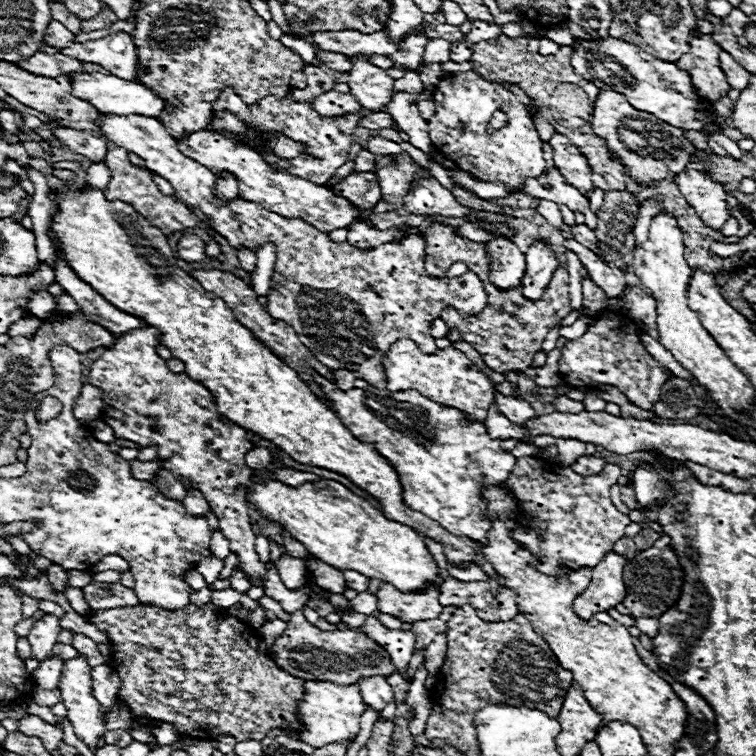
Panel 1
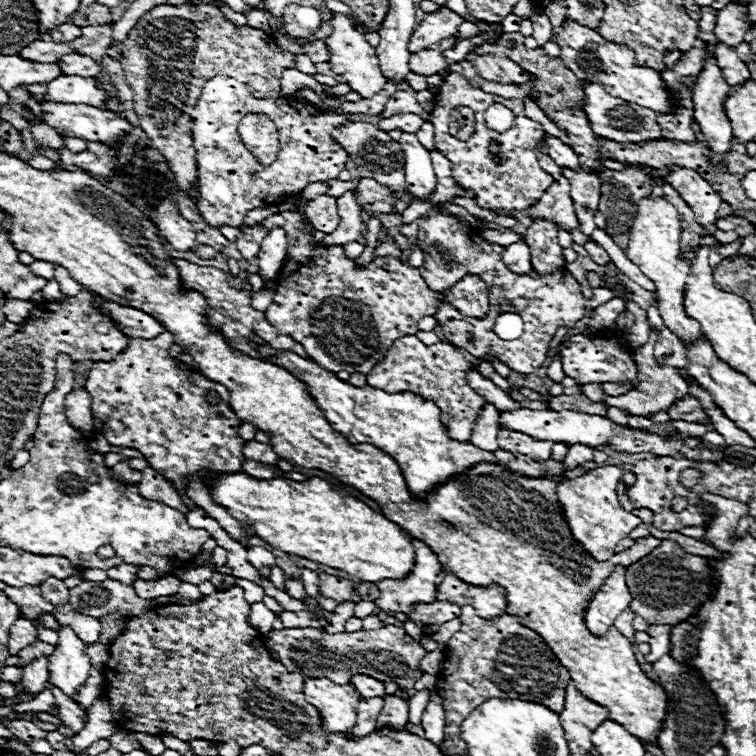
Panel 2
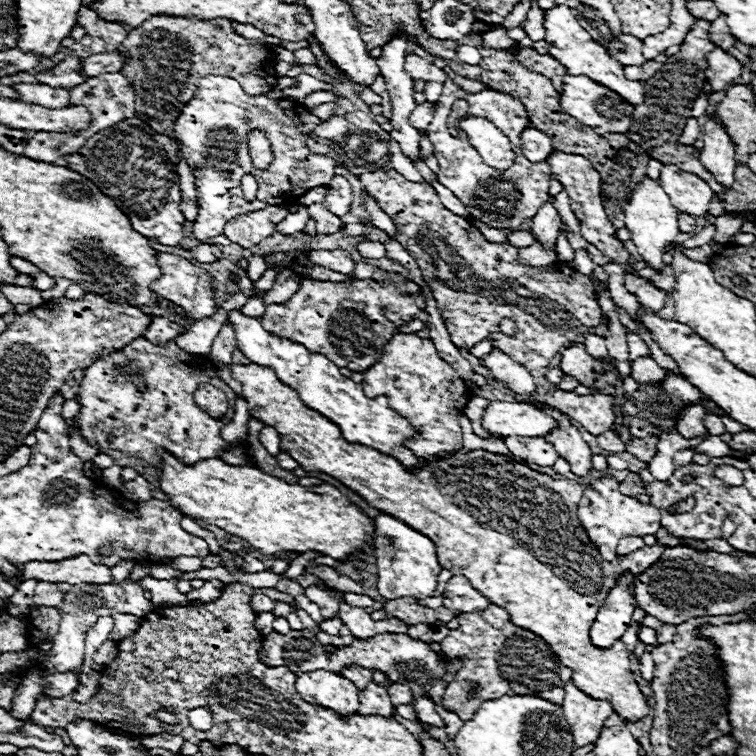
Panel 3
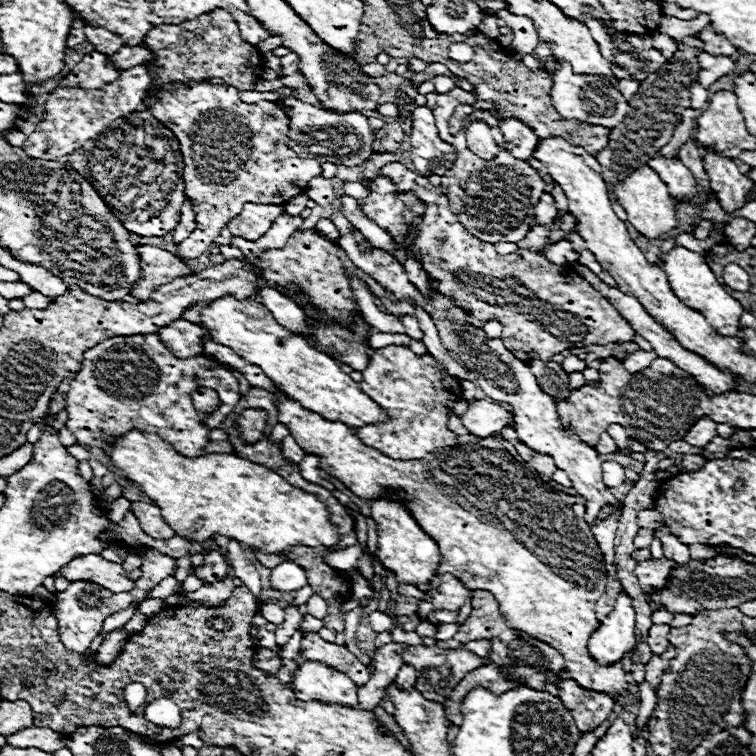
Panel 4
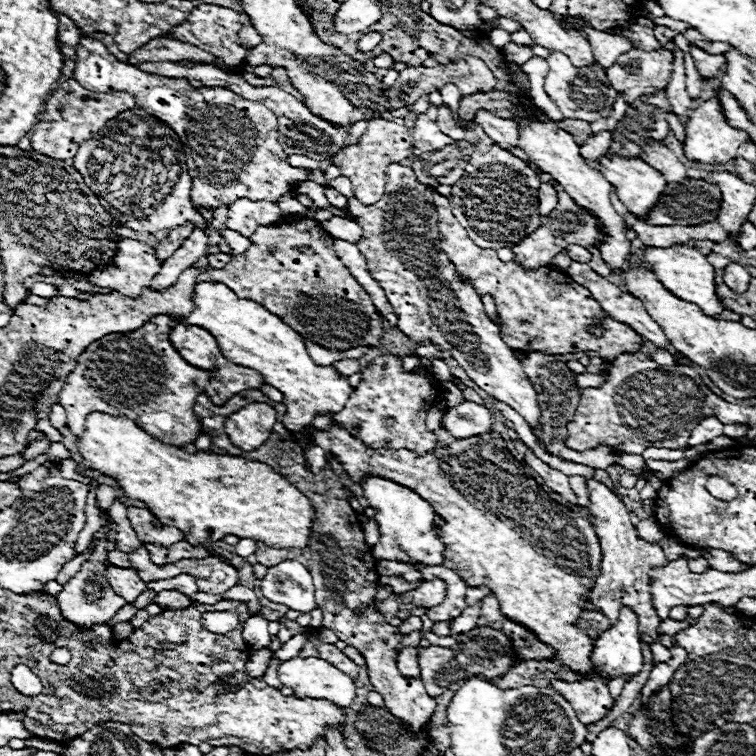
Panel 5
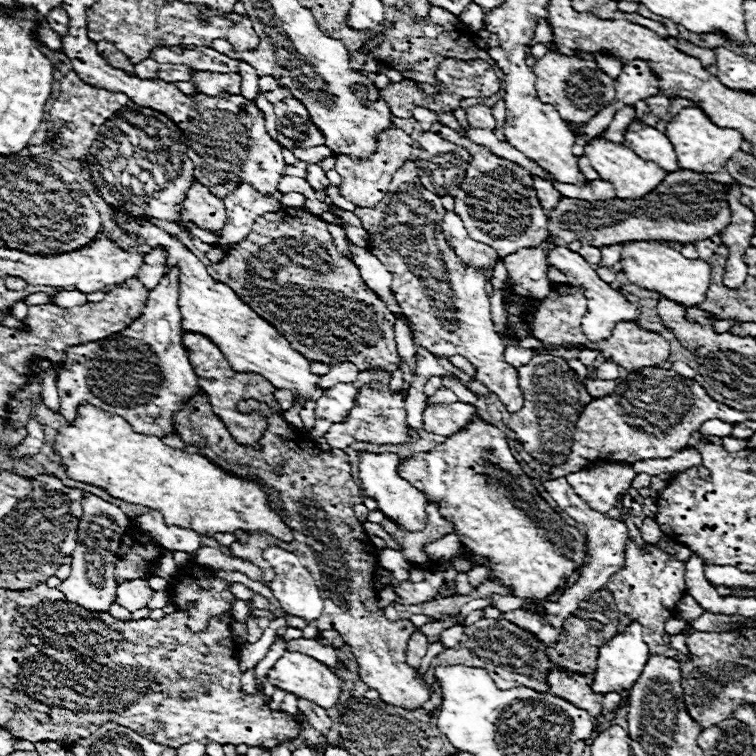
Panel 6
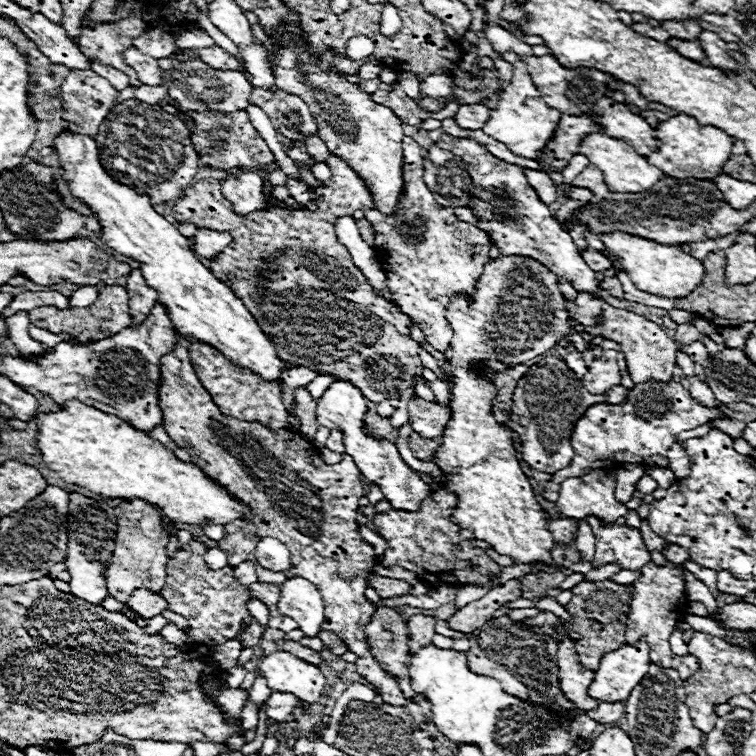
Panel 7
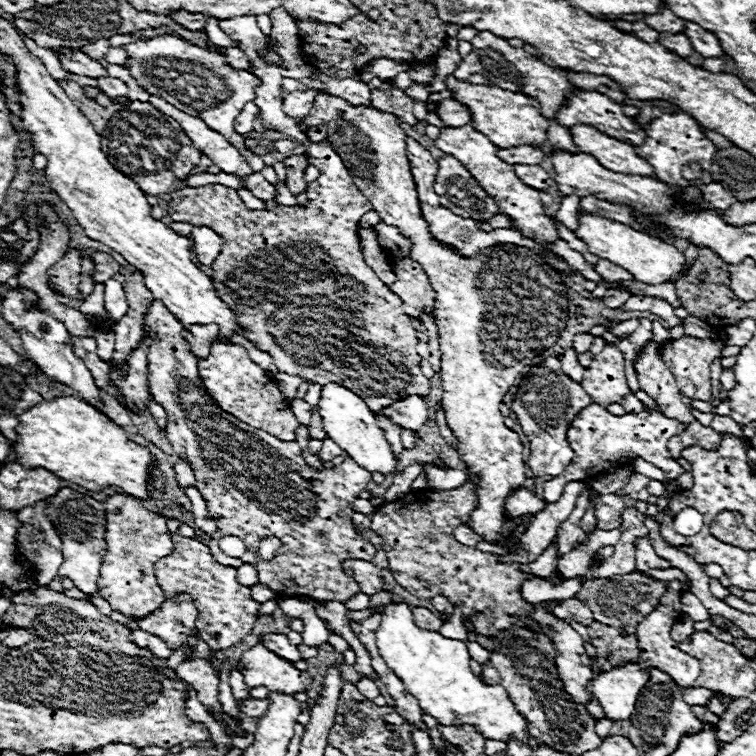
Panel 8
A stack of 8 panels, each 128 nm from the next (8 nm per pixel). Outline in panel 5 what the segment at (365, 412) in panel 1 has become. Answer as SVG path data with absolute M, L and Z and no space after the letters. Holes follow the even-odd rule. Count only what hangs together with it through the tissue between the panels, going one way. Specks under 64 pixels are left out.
M200 282L194 292L194 312L186 316L188 324L198 324L206 328L220 346L220 352L234 364L242 364L262 374L262 378L284 394L284 404L288 408L282 424L290 432L300 432L318 412L330 416L338 414L350 394L354 392L346 376L340 376L334 366L318 366L306 352L302 336L286 326L278 316L266 312L260 304L252 300L238 298L224 284Z

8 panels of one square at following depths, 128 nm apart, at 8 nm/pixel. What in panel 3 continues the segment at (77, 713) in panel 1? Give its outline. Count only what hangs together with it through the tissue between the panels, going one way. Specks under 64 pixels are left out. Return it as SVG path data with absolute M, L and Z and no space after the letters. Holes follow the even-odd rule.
M125 580L121 583L111 584L78 584L72 586L70 592L64 594L64 602L58 606L62 620L58 634L52 640L52 648L48 650L46 660L42 662L42 668L48 674L58 672L72 672L76 670L84 660L84 638L86 630L100 618L100 616L112 616L116 612L120 614L134 614L134 616L146 616L154 610L154 604L150 600L144 600L144 588L140 588L135 582Z

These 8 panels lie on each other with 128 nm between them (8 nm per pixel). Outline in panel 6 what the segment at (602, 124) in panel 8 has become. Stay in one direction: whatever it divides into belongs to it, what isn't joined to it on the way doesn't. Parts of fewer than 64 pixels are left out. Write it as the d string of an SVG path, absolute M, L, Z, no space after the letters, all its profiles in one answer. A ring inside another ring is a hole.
M632 122L626 128L624 134L624 144L628 148L632 148L638 156L642 156L644 160L650 160L654 164L658 164L662 170L666 172L676 172L678 168L678 160L676 160L676 152L674 146L670 144L670 140L658 132L656 128L644 126L640 122Z

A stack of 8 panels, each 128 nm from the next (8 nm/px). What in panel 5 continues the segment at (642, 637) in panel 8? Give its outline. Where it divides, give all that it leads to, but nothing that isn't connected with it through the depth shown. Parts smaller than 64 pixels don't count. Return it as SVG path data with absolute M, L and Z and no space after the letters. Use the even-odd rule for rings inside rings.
M586 478L586 486L590 488L590 508L586 518L590 524L594 524L594 530L598 530L598 540L602 546L602 566L600 576L596 578L596 584L592 588L592 606L596 612L604 614L610 624L618 620L620 606L628 606L640 620L640 632L646 636L648 644L652 644L658 636L656 628L660 624L660 618L652 608L648 570L664 566L668 564L668 560L664 558L662 548L658 544L650 544L636 538L636 528L630 522L626 506L606 484Z

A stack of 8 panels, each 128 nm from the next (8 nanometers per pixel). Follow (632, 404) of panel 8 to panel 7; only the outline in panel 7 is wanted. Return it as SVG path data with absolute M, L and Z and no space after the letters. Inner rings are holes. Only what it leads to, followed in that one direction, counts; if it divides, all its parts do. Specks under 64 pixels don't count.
M616 386L616 388L610 388L608 392L604 392L602 396L606 398L606 402L610 402L610 404L618 404L618 402L624 402L624 400L626 400L626 394L628 394L628 388L624 388L624 386Z

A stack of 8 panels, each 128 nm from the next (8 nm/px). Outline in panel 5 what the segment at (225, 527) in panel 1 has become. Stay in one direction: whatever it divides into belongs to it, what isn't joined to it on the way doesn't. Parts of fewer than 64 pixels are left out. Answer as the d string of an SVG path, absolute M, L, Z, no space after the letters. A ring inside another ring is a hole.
M156 316L148 324L144 324L142 328L138 328L134 332L126 332L122 336L116 336L116 334L104 336L102 340L96 340L94 344L90 344L86 348L86 352L82 352L74 372L70 372L70 376L66 378L66 382L60 390L60 396L58 396L60 404L64 406L64 410L68 414L66 426L70 428L70 432L74 436L80 438L84 434L86 416L90 412L104 412L110 416L130 418L132 422L138 424L138 428L146 430L150 436L162 440L164 444L174 444L178 448L184 444L192 444L200 436L202 424L198 422L192 408L194 408L196 396L210 382L212 370L200 370L200 368L194 368L192 364L188 364L170 344L170 338L168 338L170 330L172 330L172 320L168 316Z

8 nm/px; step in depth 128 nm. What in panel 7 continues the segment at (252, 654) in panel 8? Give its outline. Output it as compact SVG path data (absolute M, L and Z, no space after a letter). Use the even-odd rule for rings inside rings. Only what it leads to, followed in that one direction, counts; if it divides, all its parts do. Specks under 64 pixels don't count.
M254 597L247 601L247 608L250 614L266 629L268 627L269 610L265 604ZM274 652L262 658L258 668L272 690L290 692L306 702L320 702L326 688L326 676L320 668L290 652Z

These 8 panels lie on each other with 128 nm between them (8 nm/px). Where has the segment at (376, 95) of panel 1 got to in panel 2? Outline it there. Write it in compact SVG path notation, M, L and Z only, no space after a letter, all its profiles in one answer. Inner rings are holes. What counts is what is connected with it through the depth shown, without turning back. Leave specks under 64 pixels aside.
M334 14L332 18L332 26L334 26L334 32L328 36L328 50L330 50L330 66L336 74L344 76L346 84L358 92L362 98L372 98L374 94L378 94L384 84L386 84L386 76L382 74L380 70L380 64L378 64L378 56L374 52L374 48L364 40L362 34L358 34L352 26L352 22L342 16L342 14Z

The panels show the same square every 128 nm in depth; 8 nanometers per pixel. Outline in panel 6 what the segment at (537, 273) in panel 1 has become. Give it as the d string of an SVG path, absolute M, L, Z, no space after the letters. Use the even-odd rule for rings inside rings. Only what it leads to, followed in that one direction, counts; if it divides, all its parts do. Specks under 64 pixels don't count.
M534 176L534 190L538 194L538 200L542 200L542 208L546 208L546 210L554 208L558 204L558 200L562 198L560 192L550 182L546 182L538 176Z

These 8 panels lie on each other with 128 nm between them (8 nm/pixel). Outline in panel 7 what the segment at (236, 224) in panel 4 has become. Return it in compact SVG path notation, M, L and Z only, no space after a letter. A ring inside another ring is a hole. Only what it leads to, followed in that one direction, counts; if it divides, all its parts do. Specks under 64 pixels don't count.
M242 172L238 178L230 176L222 182L222 196L234 204L234 212L238 214L268 208L268 200L262 194L262 178L254 172ZM198 230L196 236L194 236L194 252L198 256L204 256L204 258L214 258L216 254L222 252L222 248L230 246L232 242L232 236L228 232L214 232L214 234L208 234L208 230Z

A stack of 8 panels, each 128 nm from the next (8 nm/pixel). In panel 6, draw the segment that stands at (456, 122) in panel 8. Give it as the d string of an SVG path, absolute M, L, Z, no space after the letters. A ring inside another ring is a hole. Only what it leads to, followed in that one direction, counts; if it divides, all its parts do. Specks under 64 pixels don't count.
M476 104L476 106L472 106L472 108L466 110L466 116L468 116L468 124L470 124L470 126L484 128L484 130L494 130L494 128L496 128L492 110L490 110L488 106Z

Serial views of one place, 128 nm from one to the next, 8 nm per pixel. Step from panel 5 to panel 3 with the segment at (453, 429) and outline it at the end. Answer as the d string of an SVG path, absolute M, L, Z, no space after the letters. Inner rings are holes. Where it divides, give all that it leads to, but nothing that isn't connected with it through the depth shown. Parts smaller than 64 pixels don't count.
M490 402L484 414L484 428L500 436L530 436L542 438L556 428L556 420L546 416L536 406L520 402Z

